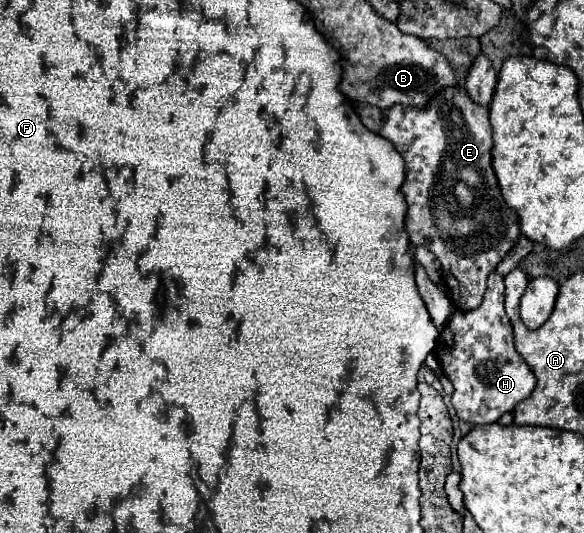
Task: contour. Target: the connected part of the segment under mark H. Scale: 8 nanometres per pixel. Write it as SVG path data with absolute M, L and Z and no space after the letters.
M498 273L488 275L488 289L478 309L456 309L452 313L440 333L434 353L442 373L454 385L452 405L462 421L474 425L496 423L504 413L514 411L514 407L536 387L534 373L514 349L512 325L504 311L504 279Z

